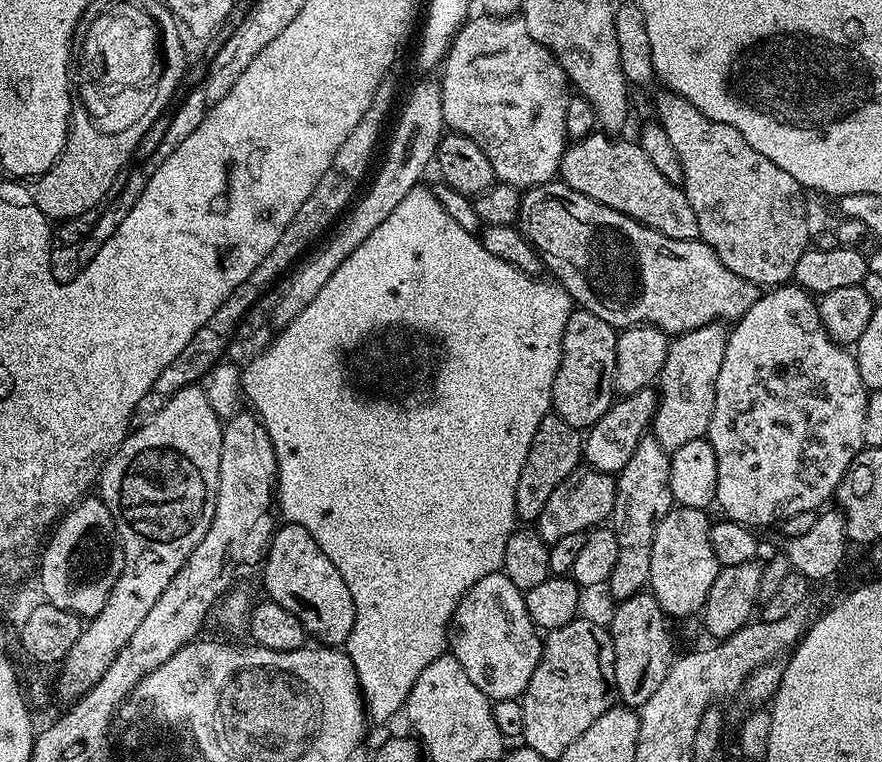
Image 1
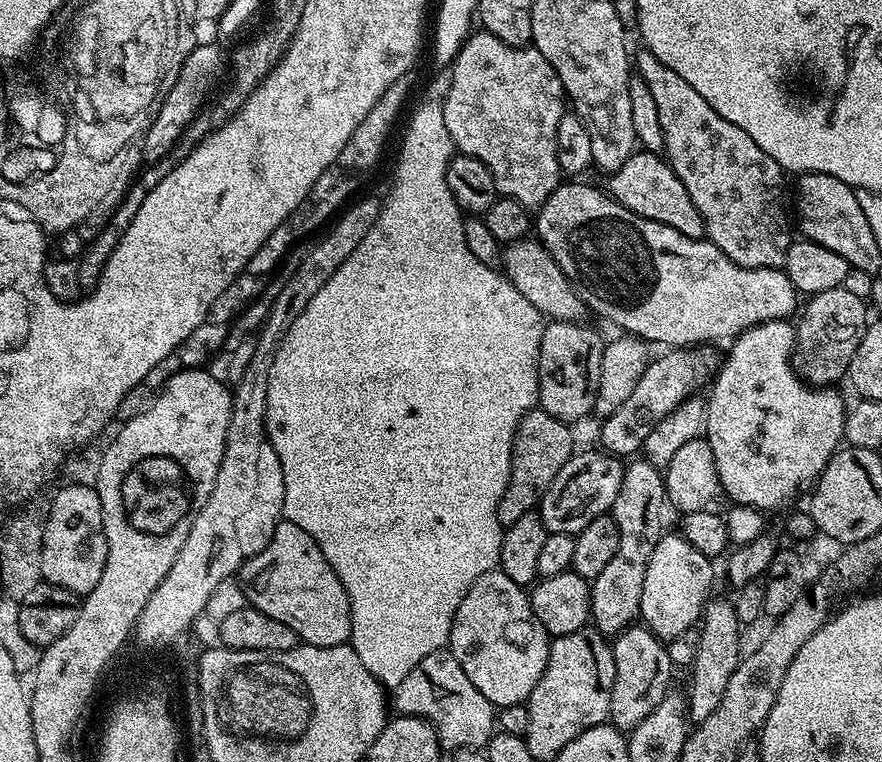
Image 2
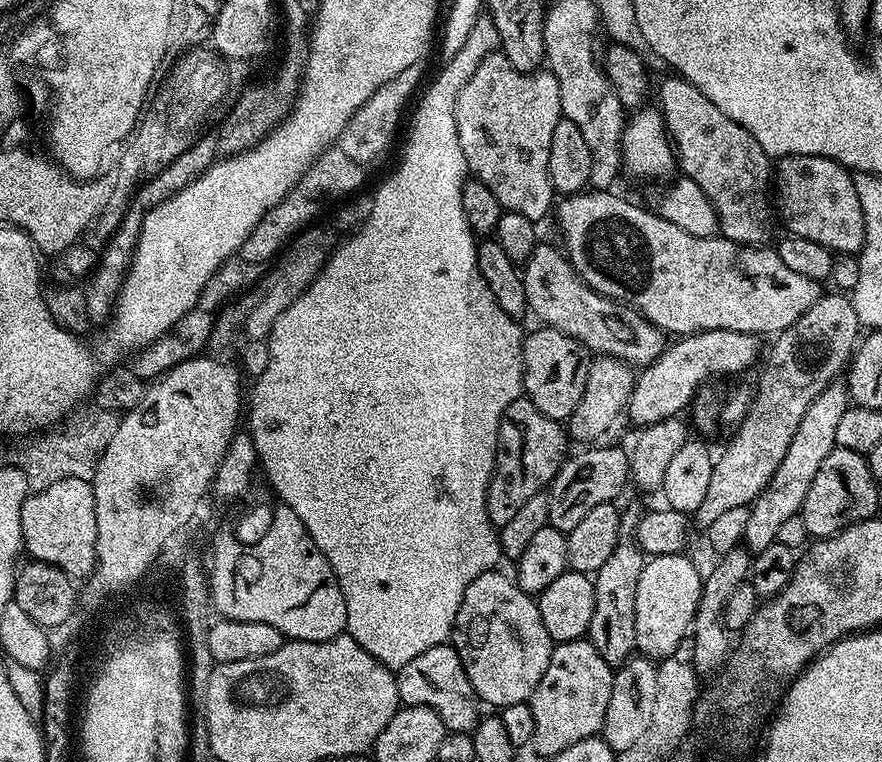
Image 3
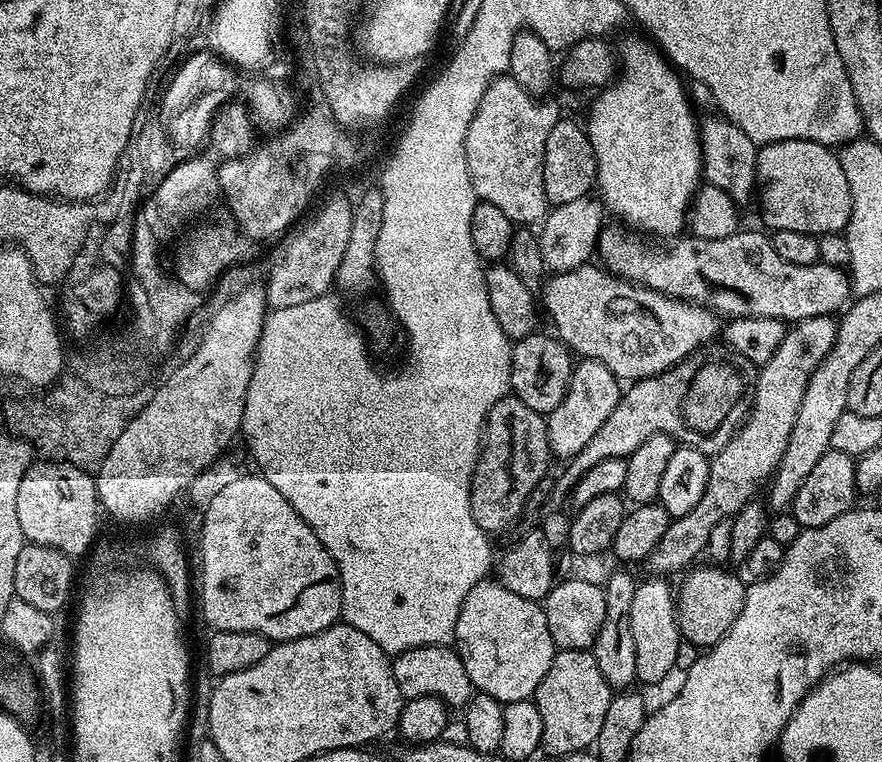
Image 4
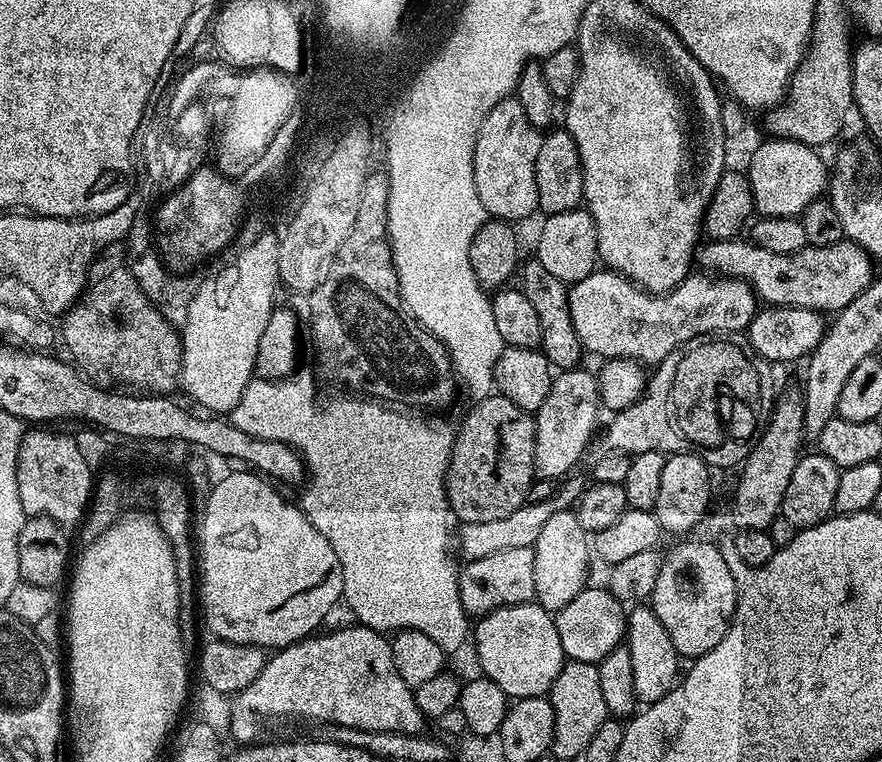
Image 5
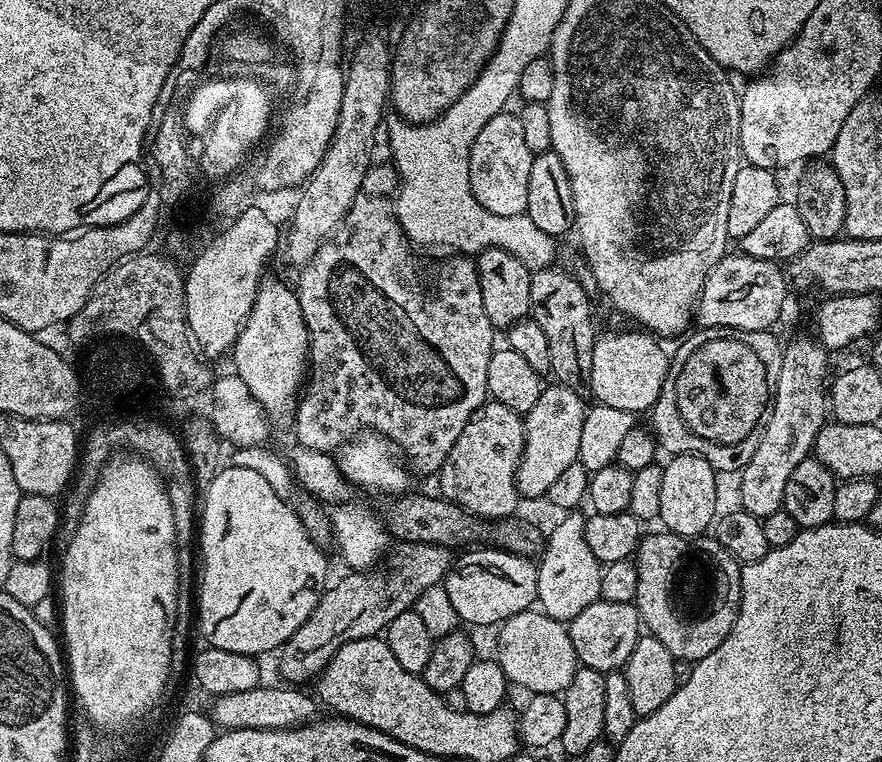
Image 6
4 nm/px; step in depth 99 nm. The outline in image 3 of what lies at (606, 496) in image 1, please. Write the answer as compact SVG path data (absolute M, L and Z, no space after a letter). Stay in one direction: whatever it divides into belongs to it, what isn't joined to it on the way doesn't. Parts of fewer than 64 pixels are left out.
M588 446L577 456L569 455L552 479L548 493L548 522L553 528L567 534L594 506L619 501L624 487L629 487L628 452L620 448Z

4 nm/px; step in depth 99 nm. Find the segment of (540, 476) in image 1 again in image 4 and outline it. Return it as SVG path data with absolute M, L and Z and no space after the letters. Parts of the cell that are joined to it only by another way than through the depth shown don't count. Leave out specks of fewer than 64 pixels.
M509 394L488 412L488 421L484 424L486 439L482 444L480 460L476 464L476 472L472 475L472 493L470 494L470 510L474 514L474 522L482 526L489 534L508 528L528 508L528 495L536 489L543 476L549 475L548 463L554 460L548 441L548 421L541 413L530 410L526 402L517 400Z

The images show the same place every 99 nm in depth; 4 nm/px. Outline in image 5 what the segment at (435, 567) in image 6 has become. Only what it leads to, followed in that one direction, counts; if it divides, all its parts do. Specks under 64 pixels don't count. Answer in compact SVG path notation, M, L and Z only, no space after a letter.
M576 474L569 475L563 481L562 487L548 500L533 500L525 502L514 514L506 514L506 518L498 518L498 522L470 522L460 524L458 528L458 544L464 551L465 561L478 558L490 558L490 554L498 554L502 550L533 549L538 540L538 534L544 529L546 522L558 511L571 509L579 501L580 493L584 491L585 481L580 481Z

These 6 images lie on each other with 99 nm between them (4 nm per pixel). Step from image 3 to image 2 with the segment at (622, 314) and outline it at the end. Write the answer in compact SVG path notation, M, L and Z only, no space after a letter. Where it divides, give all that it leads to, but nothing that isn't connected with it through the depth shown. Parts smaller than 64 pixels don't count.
M525 238L511 241L502 252L502 271L508 277L508 281L516 287L518 294L522 294L522 298L526 298L526 302L530 302L530 306L534 306L534 310L538 310L549 321L580 322L585 319L584 299L576 292L576 287L568 281L566 274L562 274L558 262L554 262L547 246L539 239Z

